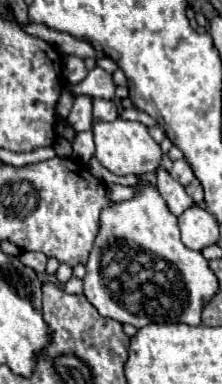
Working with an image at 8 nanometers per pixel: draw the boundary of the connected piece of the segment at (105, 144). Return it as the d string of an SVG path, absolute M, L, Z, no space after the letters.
M116 119L112 123L94 123L94 143L96 143L96 159L112 173L116 175L146 175L156 173L156 169L162 163L162 149L160 145L150 137L148 129L142 123Z

